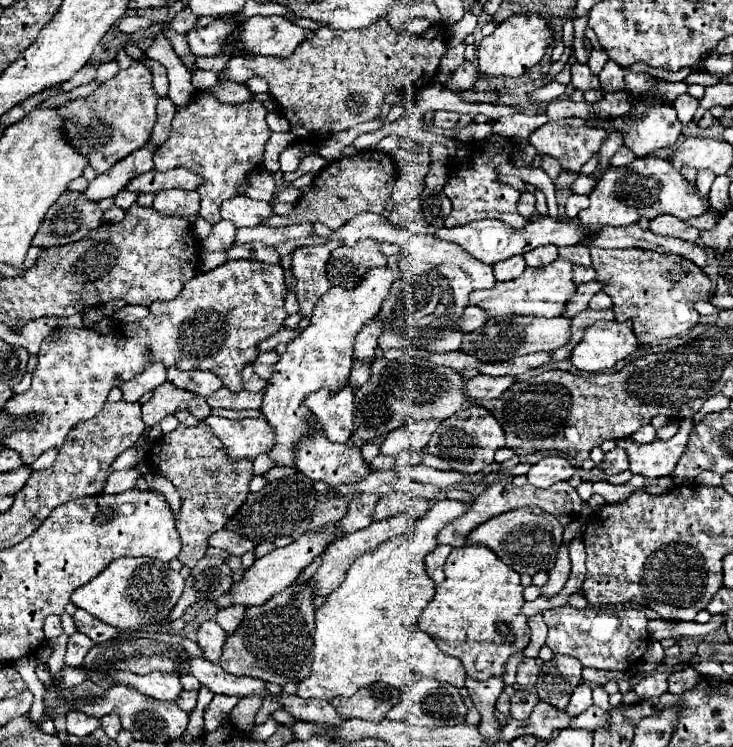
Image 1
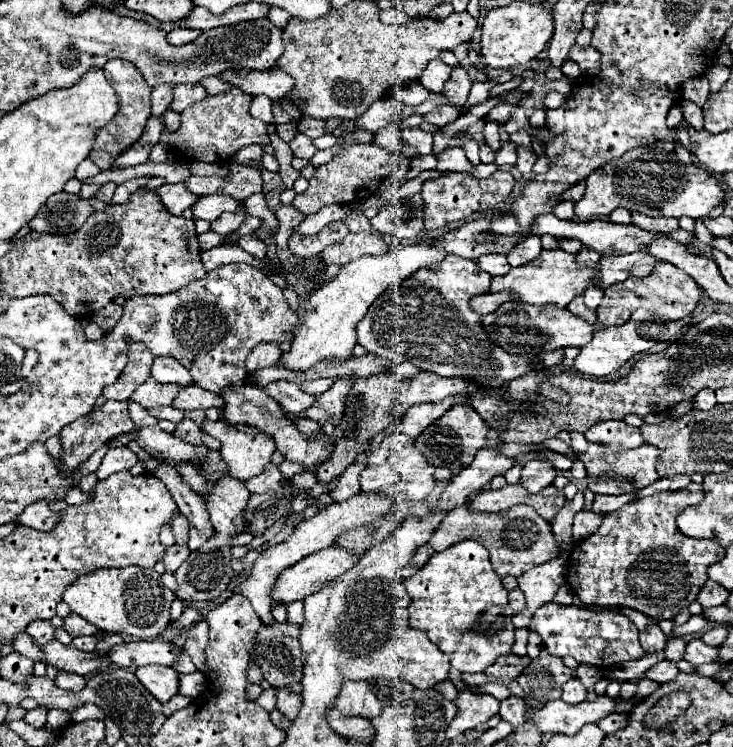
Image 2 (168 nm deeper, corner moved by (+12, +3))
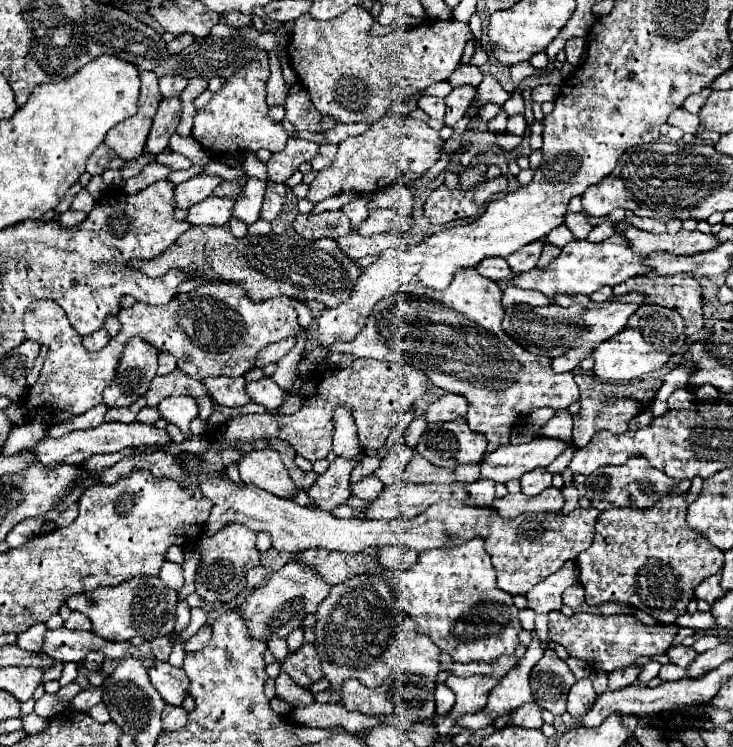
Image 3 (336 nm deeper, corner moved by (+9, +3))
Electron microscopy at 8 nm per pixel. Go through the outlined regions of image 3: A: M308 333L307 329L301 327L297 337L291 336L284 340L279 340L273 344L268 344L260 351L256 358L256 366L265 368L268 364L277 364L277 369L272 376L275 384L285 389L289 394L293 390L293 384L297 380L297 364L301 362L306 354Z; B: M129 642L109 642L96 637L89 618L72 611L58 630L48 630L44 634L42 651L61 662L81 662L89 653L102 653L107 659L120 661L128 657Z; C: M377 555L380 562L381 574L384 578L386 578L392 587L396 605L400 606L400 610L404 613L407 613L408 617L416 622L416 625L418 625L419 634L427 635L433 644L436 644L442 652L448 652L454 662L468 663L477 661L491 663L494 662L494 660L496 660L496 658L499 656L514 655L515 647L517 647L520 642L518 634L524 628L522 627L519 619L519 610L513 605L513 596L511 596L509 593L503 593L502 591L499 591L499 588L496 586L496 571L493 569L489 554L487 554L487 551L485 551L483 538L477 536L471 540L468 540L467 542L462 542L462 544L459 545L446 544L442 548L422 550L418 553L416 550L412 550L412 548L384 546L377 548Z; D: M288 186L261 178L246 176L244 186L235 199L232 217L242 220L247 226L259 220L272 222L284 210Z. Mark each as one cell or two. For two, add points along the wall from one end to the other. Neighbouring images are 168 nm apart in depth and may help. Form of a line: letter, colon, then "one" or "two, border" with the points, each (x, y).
A: two, border (296, 337), (292, 348), (275, 363)
B: two, border (63, 627), (77, 629), (91, 631)
C: two, border (418, 553), (416, 560), (408, 568), (381, 568)
D: two, border (268, 181), (259, 210), (260, 216)

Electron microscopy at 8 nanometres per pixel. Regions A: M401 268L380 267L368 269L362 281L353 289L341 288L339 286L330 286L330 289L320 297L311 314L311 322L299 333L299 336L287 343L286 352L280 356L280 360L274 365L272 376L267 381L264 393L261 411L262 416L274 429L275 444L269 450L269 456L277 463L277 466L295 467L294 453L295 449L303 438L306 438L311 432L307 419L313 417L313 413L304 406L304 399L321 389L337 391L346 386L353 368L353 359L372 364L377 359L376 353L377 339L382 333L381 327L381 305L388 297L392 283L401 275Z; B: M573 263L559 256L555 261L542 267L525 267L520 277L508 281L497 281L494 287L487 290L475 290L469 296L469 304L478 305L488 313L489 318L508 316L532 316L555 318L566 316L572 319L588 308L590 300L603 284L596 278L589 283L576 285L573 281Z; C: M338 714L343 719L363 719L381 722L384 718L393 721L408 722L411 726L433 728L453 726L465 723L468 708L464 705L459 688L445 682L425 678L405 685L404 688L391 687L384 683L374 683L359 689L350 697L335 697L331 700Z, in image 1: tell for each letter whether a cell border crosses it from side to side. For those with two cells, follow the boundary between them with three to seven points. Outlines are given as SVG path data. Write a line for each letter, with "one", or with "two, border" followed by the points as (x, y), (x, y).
A: two, border (379, 316), (377, 315), (372, 318), (357, 333), (352, 348), (353, 358)
B: two, border (577, 286), (566, 304), (565, 315)
C: two, border (401, 688), (399, 700), (385, 714), (386, 717)

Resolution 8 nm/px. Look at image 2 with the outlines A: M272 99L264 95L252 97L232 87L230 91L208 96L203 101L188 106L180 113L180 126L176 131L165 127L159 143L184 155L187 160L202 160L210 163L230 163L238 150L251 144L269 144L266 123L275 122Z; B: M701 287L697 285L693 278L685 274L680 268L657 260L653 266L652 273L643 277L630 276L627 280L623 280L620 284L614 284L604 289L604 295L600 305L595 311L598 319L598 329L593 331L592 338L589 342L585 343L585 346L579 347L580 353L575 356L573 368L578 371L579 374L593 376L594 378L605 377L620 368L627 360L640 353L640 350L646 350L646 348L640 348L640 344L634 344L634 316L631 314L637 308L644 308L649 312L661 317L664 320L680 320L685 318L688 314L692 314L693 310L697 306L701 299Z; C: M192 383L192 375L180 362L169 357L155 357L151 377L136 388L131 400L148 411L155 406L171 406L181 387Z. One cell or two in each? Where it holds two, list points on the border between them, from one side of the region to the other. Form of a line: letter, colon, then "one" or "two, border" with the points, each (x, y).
A: two, border (252, 97), (249, 112), (265, 123)
B: two, border (630, 318), (621, 324), (600, 327)
C: two, border (150, 377), (153, 377), (160, 383), (176, 383), (180, 387)

